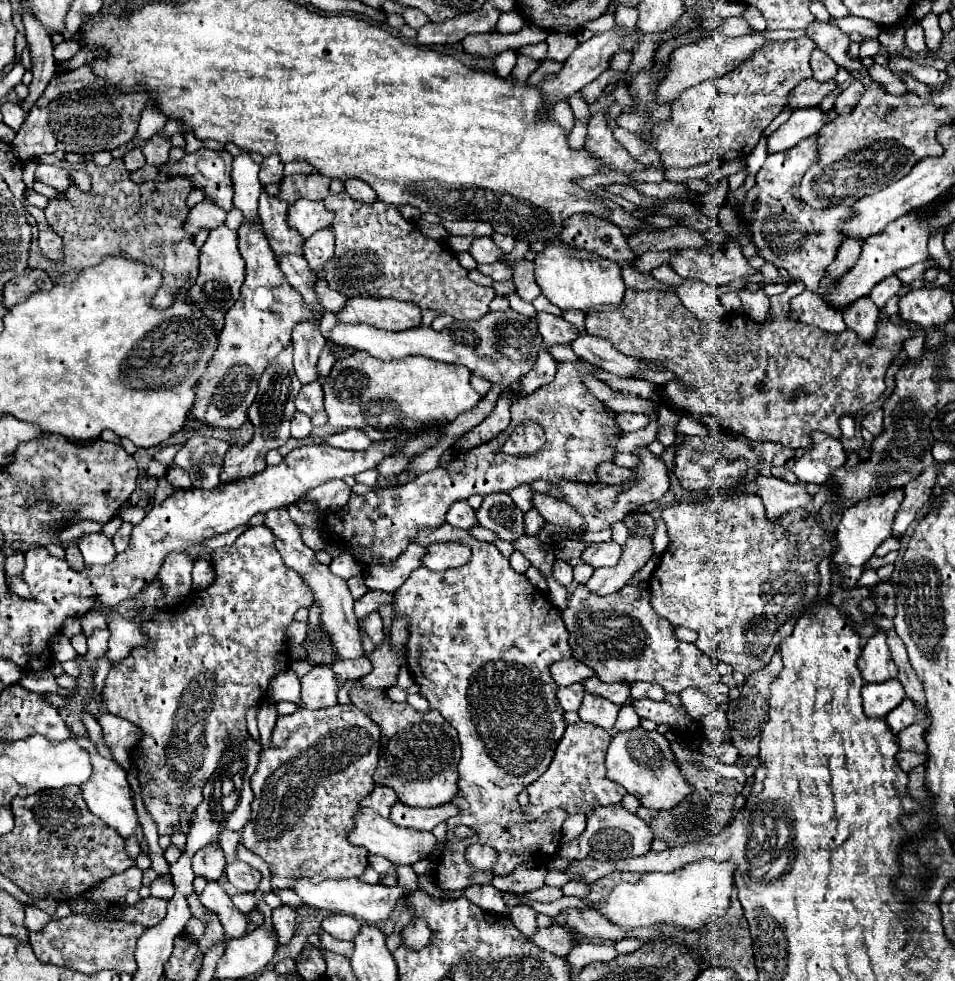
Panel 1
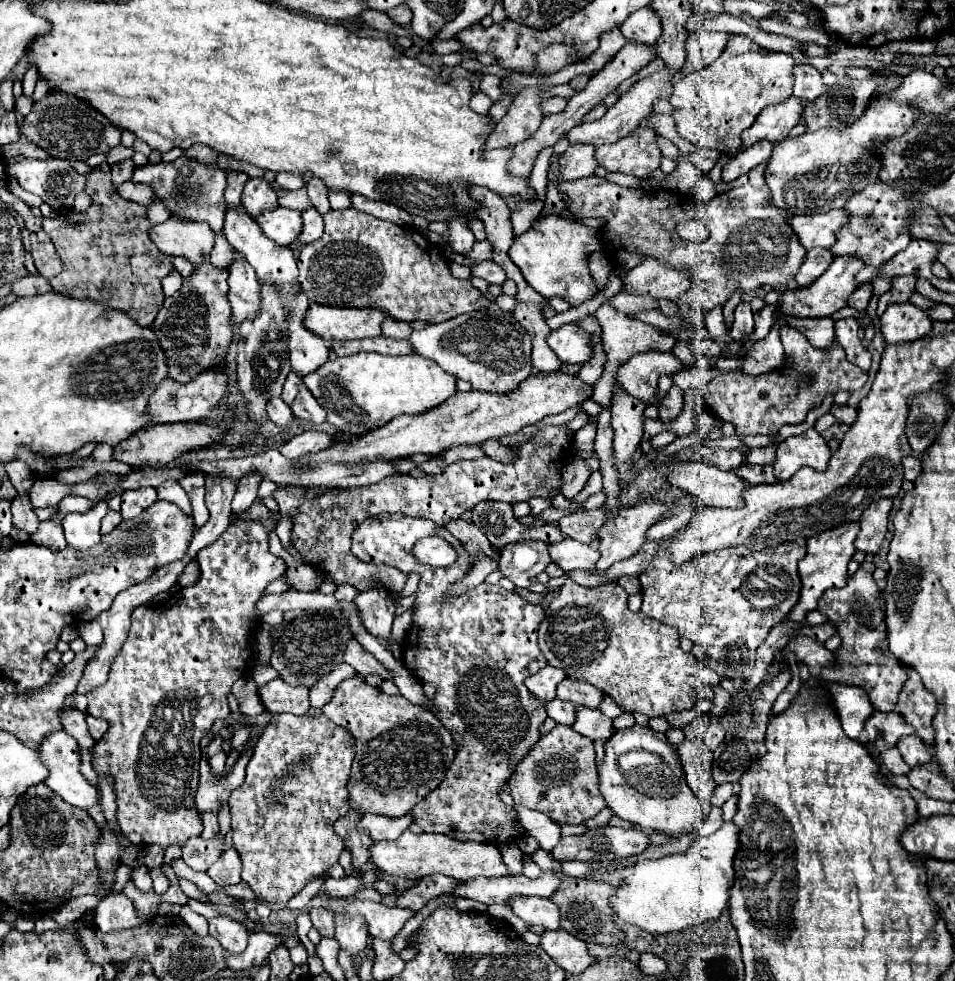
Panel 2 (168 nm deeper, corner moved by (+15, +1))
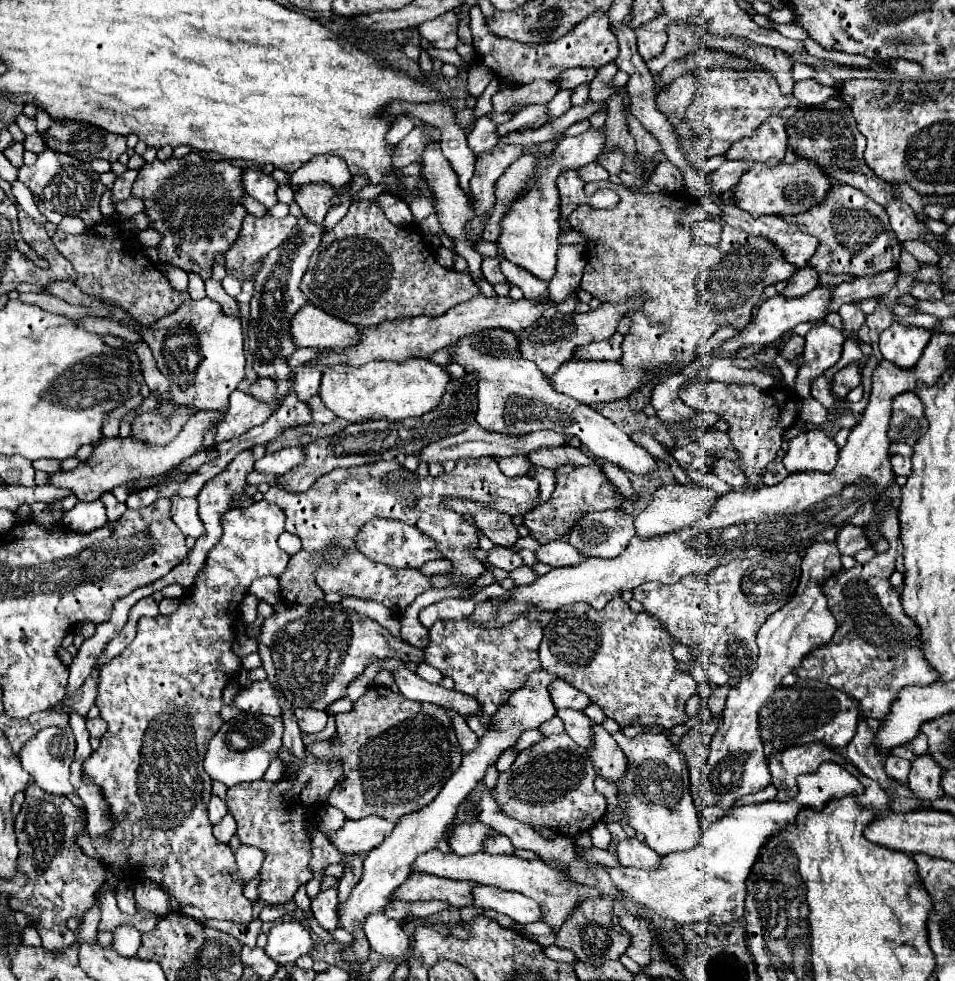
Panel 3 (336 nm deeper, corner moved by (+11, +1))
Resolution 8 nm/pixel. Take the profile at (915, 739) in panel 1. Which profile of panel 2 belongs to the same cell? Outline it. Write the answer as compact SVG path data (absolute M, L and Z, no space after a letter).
M909 736L909 738L901 738L901 742L897 742L897 748L899 752L903 754L905 762L913 768L917 764L923 764L923 762L929 762L931 760L931 754L927 750L927 746L923 744L923 740L919 736Z

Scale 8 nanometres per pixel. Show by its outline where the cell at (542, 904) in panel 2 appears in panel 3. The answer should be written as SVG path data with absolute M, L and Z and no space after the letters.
M475 886L473 904L461 908L461 920L471 922L485 910L495 910L499 914L505 914L519 924L529 924L541 918L541 908L537 906L537 902L533 902L523 894L507 892L495 886Z

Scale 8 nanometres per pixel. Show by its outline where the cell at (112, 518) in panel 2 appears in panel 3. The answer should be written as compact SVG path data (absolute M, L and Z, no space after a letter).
M111 492L103 494L103 496L101 496L101 500L103 500L105 508L107 508L107 516L109 516L109 520L119 518L119 516L121 516L121 514L127 510L127 506L125 506L123 502L117 502L117 500L115 500L115 496L113 496Z

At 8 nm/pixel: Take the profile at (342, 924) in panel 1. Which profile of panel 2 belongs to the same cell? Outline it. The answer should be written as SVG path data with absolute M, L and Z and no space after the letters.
M313 898L311 900L309 916L311 916L313 928L319 930L321 936L333 938L333 934L335 934L335 916L329 910L325 910L325 898Z

